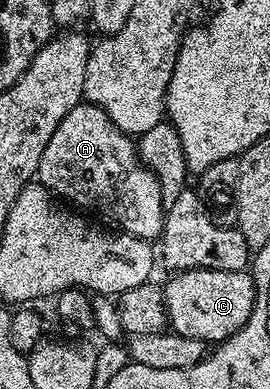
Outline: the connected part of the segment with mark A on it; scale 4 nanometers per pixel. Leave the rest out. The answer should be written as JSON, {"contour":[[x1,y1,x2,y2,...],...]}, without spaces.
{"contour":[[82,103,67,111,63,123,55,127,55,135,51,135,47,148,43,150,36,180,58,198,66,202,74,201,78,210,98,209,103,216,110,217,122,233,142,237,150,243,156,242,161,236,167,206,163,203,159,183,153,172,141,161,134,138,115,127,107,111,103,111,98,105]]}

